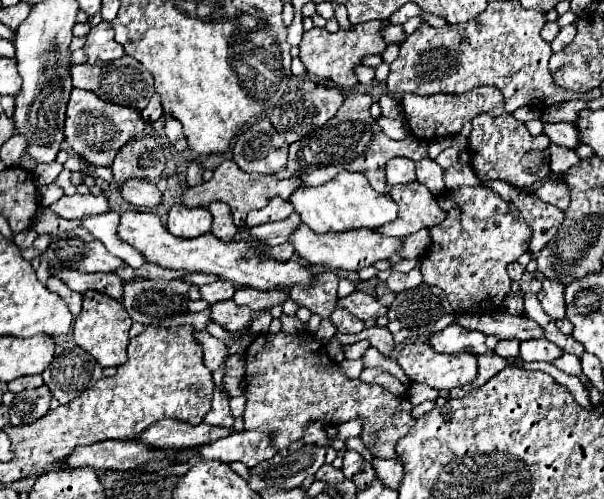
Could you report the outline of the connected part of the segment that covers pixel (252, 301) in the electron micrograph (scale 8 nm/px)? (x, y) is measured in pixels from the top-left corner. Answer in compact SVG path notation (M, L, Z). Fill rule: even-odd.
M238 289L232 297L238 305L248 305L254 313L258 311L270 311L272 307L276 305L282 305L288 295L280 289L274 289L274 291L258 291L258 289Z

